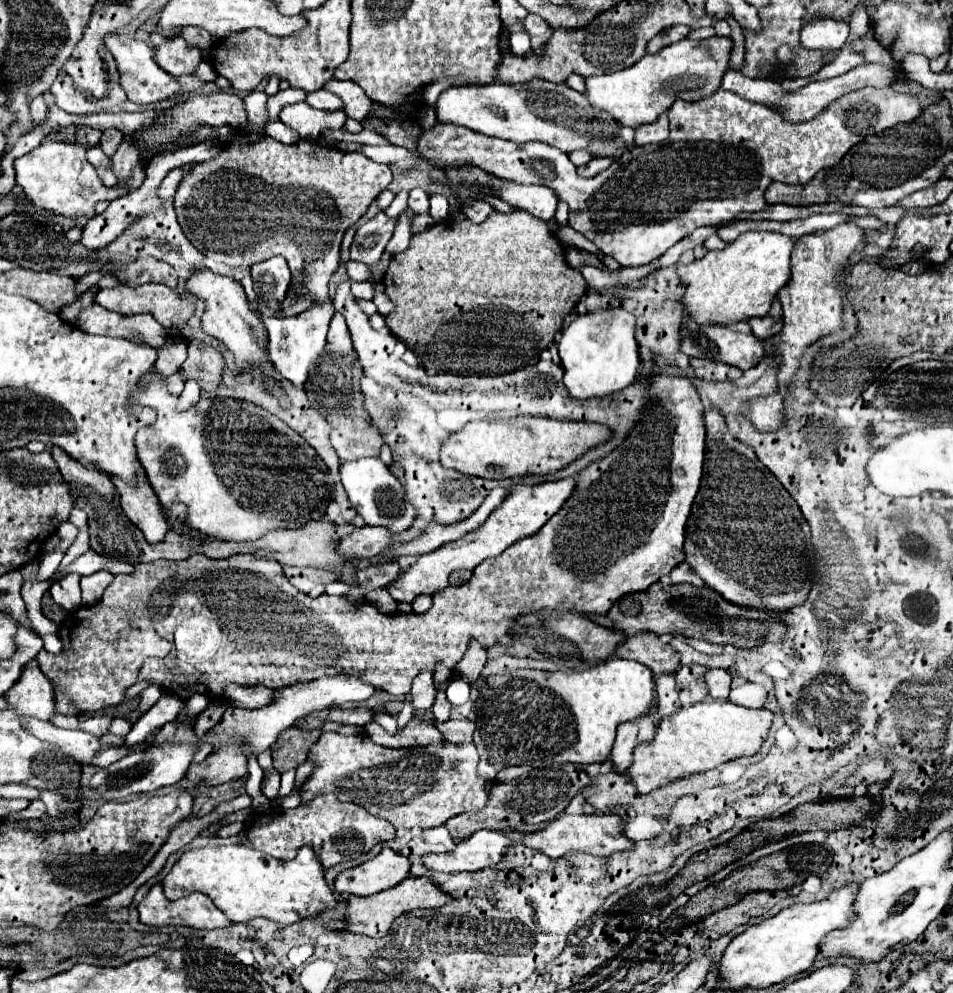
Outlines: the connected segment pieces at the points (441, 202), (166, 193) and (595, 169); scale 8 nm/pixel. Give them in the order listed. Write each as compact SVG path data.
M433 195L430 197L429 213L436 223L446 219L449 215L450 206L448 200L443 195Z
M182 165L182 167L178 167L178 169L172 169L172 171L162 179L162 183L160 183L158 191L156 191L160 199L170 199L170 197L174 197L176 189L178 189L178 183L180 183L180 179L182 179L182 173L188 171L188 167L190 167L190 165Z
M596 157L596 159L590 159L586 165L578 167L578 175L580 177L596 177L600 171L604 171L606 167L610 167L612 159L606 159L606 157Z

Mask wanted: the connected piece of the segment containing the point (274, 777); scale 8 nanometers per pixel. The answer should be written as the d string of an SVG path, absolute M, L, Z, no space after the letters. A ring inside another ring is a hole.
M272 769L268 775L264 773L264 793L270 800L274 800L278 797L280 789L280 775L276 769Z

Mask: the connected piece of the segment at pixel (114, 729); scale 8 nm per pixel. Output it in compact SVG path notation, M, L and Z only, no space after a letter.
M115 717L110 725L110 733L112 735L128 735L128 731L130 731L132 725L122 717Z

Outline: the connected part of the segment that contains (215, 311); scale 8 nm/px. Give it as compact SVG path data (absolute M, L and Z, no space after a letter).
M196 269L186 279L186 291L206 303L206 311L204 311L206 329L204 329L204 333L220 339L234 353L234 361L236 361L238 371L244 367L256 367L268 381L272 381L274 377L268 373L272 363L266 359L266 339L264 339L266 329L264 329L264 323L260 321L260 317L248 307L246 293L244 293L242 285L230 277L216 275L210 269Z

